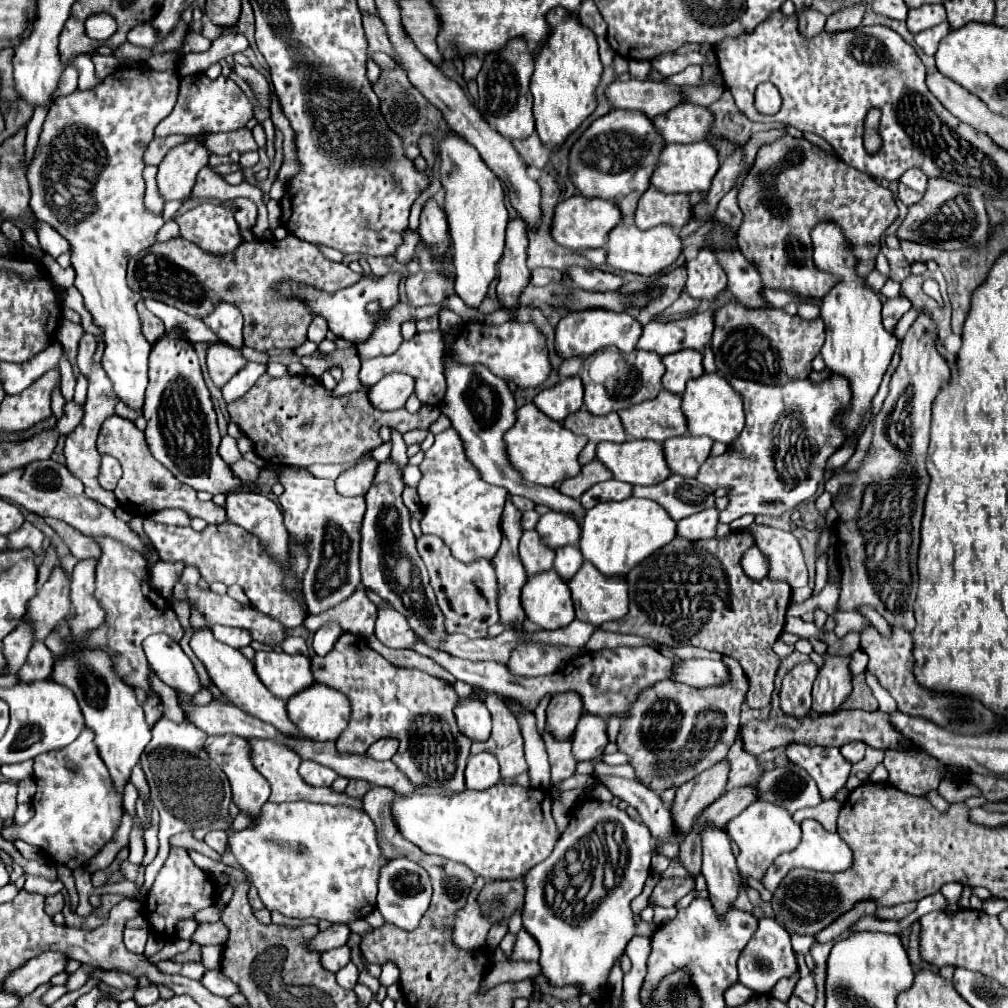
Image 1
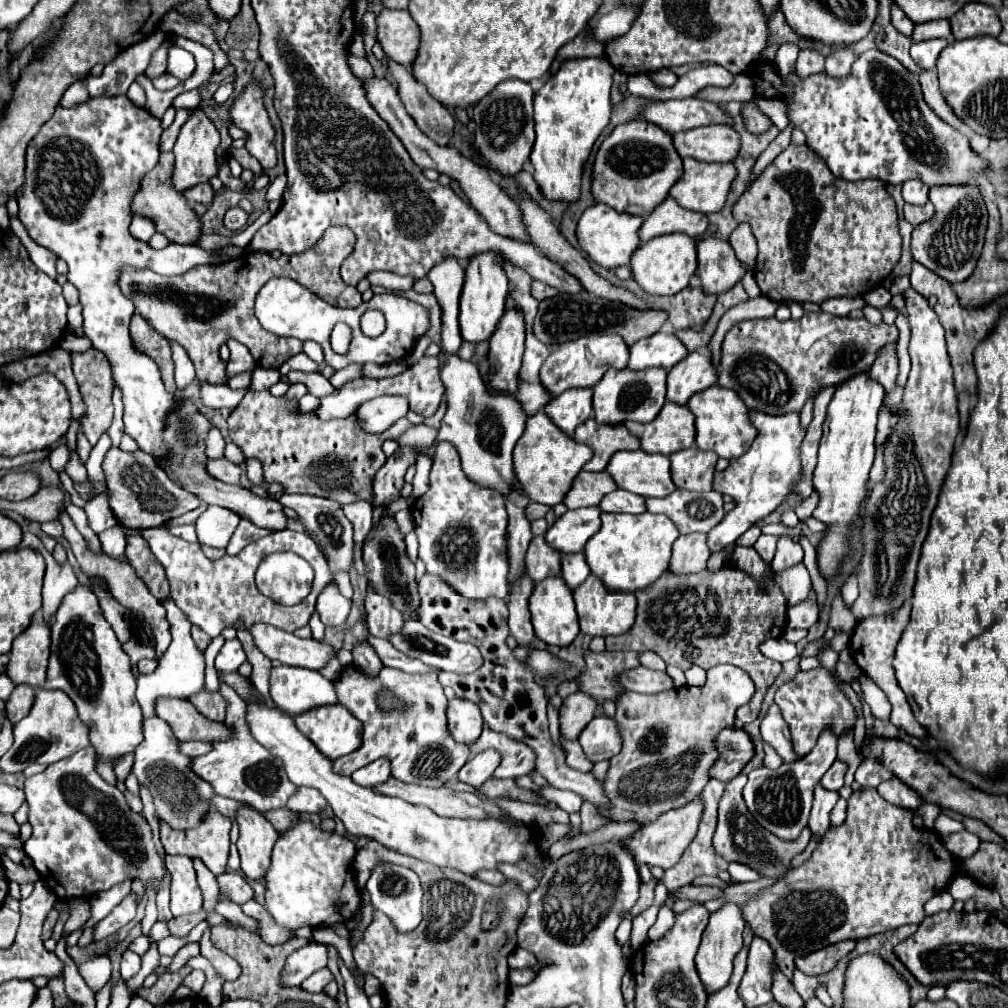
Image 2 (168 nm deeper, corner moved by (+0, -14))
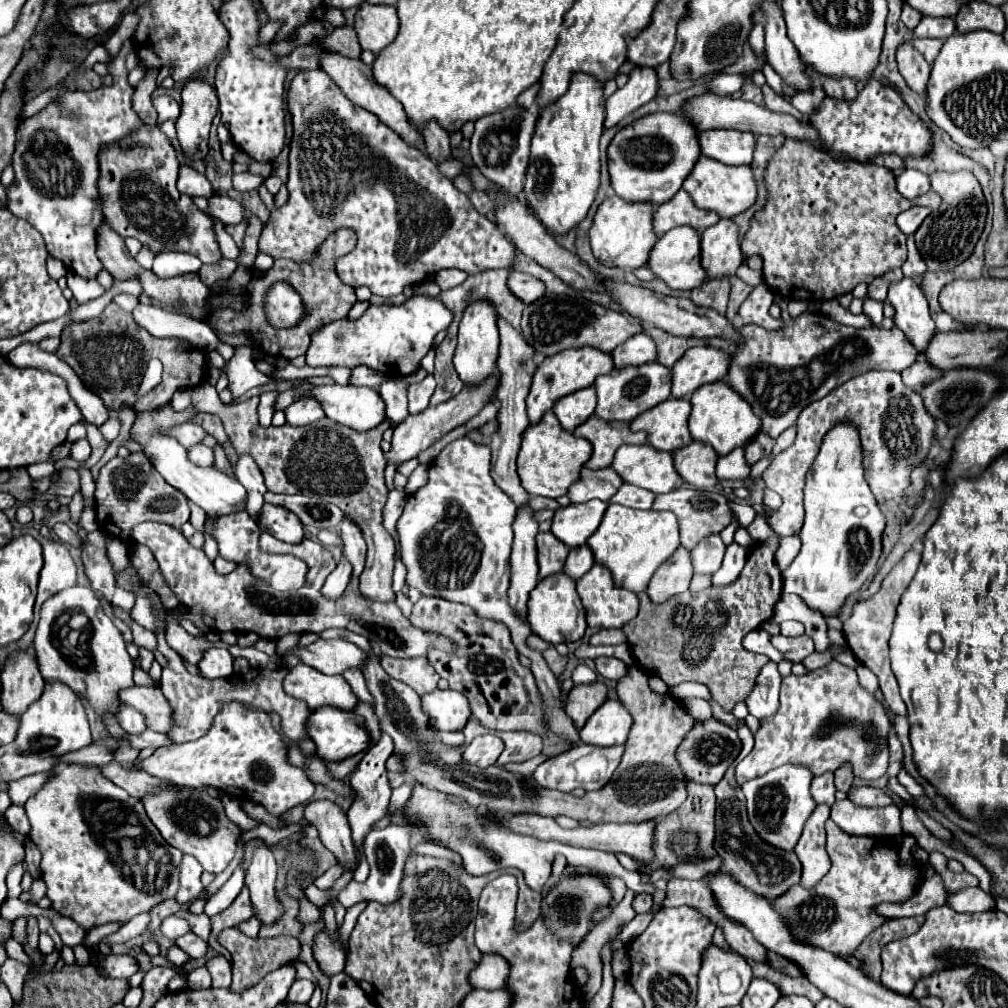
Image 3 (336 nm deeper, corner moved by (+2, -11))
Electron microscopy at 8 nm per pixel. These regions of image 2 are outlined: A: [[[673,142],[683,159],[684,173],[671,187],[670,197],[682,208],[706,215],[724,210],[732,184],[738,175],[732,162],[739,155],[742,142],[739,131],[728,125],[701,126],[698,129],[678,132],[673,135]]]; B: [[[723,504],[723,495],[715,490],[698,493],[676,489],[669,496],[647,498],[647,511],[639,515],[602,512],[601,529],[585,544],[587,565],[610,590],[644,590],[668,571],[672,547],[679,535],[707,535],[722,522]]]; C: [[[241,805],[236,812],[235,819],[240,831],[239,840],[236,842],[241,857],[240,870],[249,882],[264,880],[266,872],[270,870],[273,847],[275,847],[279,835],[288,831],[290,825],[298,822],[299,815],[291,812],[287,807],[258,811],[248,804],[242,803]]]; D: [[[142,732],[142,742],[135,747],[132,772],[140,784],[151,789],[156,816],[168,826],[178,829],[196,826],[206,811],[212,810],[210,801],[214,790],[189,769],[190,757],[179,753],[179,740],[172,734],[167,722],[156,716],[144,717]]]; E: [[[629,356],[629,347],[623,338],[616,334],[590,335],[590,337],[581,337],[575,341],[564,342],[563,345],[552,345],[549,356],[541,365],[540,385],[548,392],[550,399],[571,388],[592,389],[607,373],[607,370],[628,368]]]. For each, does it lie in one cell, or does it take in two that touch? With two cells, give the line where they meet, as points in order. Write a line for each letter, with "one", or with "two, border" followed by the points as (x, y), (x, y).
A: two, border (683, 159), (686, 156), (691, 156), (700, 161), (729, 161), (731, 163)
B: two, border (647, 511), (664, 513), (680, 534)
C: two, border (260, 811), (270, 823), (280, 834)
D: one
E: one

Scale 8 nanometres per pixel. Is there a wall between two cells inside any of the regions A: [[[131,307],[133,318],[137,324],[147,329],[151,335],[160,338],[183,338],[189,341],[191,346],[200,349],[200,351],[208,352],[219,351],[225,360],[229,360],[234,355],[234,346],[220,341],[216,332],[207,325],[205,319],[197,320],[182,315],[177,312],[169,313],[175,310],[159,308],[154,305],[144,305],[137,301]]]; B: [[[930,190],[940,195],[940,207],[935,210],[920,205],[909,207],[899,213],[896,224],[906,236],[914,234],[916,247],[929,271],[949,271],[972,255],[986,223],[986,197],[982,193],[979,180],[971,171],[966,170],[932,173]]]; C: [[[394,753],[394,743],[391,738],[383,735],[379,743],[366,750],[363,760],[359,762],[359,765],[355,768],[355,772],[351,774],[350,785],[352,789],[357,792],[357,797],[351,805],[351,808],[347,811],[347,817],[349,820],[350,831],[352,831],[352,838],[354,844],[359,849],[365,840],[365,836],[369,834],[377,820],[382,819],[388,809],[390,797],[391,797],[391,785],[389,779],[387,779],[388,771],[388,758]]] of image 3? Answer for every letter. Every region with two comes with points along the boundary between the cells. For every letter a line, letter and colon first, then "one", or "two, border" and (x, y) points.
A: one
B: two, border (932, 210), (914, 231), (914, 234)
C: one

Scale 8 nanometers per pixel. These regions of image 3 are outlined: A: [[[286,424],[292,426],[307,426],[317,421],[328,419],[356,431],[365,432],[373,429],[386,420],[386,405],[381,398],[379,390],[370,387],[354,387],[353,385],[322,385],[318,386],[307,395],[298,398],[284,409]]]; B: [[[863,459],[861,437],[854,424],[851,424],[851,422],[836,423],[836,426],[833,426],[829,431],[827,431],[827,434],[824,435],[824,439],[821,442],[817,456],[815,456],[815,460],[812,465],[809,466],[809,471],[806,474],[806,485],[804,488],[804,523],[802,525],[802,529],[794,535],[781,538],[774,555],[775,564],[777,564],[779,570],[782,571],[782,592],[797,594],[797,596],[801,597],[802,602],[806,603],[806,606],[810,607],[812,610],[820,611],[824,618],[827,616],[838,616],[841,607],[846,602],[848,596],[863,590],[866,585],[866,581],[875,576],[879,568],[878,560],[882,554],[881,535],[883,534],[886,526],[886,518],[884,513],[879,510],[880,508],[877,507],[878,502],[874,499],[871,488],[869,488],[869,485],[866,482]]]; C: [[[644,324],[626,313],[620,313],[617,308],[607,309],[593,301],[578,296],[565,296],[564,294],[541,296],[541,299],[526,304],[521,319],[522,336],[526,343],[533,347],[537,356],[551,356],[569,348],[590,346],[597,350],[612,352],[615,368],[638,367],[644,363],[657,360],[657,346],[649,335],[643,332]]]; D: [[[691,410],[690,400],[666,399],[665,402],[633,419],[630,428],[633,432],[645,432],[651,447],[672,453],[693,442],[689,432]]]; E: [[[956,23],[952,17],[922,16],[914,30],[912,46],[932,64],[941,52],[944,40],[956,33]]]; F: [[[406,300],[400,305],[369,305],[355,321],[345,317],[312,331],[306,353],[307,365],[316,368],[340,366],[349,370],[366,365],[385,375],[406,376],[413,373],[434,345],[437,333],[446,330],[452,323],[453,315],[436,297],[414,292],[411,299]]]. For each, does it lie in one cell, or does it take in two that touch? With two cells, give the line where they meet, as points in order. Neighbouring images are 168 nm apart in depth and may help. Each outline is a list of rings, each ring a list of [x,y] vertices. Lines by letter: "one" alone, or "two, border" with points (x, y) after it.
A: two, border (307, 395), (311, 395), (320, 404), (325, 416)
B: two, border (800, 532), (799, 538), (801, 543), (799, 550), (783, 571)
C: two, border (642, 332), (632, 334), (611, 351)
D: one
E: two, border (914, 37), (938, 37), (943, 40)
F: one

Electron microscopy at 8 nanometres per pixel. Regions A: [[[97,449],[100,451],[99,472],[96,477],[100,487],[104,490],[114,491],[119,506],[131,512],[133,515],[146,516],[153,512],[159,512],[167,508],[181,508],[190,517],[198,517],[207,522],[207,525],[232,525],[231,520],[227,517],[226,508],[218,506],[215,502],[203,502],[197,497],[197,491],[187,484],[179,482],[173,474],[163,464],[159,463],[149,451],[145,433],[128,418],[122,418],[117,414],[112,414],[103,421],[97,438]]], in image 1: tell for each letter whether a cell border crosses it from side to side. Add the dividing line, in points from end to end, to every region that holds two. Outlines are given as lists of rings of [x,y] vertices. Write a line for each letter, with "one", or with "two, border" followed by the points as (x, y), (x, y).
A: two, border (100, 453), (109, 453), (120, 464), (121, 475), (113, 488), (114, 490)

